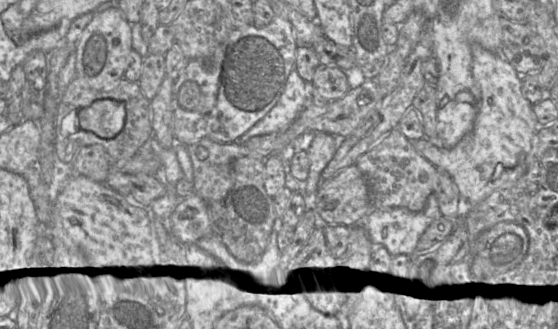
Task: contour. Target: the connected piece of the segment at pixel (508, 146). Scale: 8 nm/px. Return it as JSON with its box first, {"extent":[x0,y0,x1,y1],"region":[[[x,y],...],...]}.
{"extent":[412,43,539,205],"region":[[[478,43],[471,44],[471,52],[472,52],[472,75],[474,80],[478,84],[481,90],[481,101],[479,105],[479,109],[474,121],[474,127],[471,132],[466,134],[456,146],[453,148],[444,148],[443,146],[437,146],[433,142],[431,142],[428,138],[423,137],[421,139],[417,139],[412,141],[412,145],[417,152],[423,155],[427,160],[429,160],[434,166],[436,166],[440,171],[444,171],[451,176],[455,184],[459,189],[460,196],[464,197],[467,203],[471,205],[477,204],[492,194],[494,191],[498,189],[503,189],[511,186],[513,183],[518,181],[527,171],[527,156],[534,146],[534,140],[536,139],[537,132],[539,129],[539,124],[537,122],[536,116],[533,111],[533,104],[531,104],[524,96],[522,91],[522,76],[517,73],[514,67],[506,61],[499,53],[491,52],[484,49]]]}

